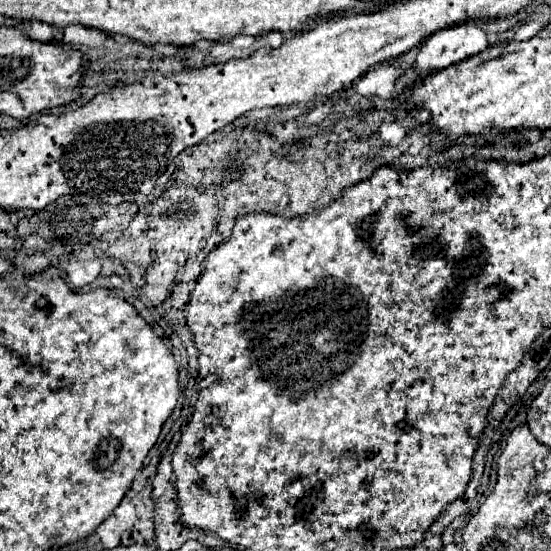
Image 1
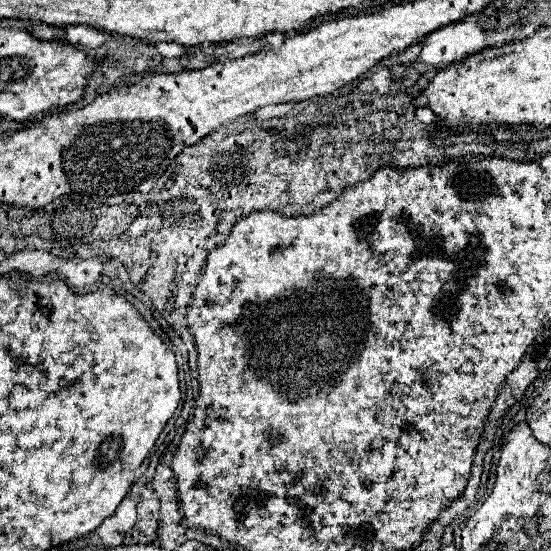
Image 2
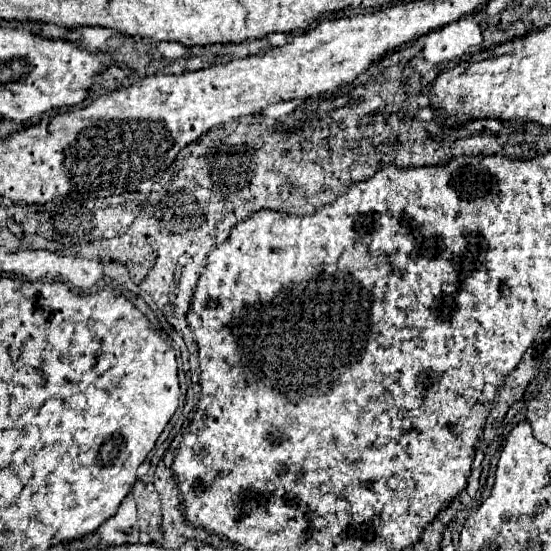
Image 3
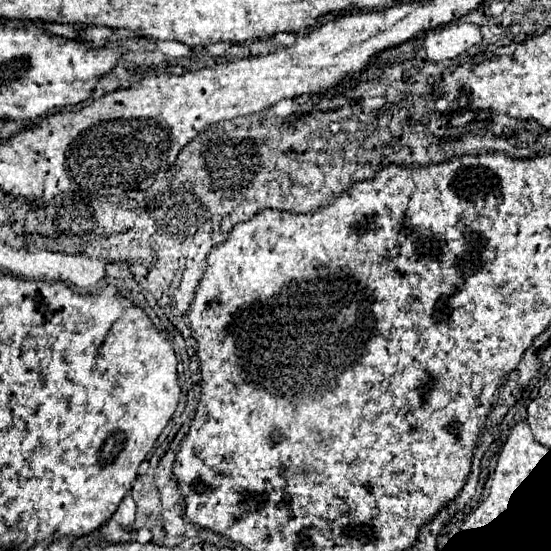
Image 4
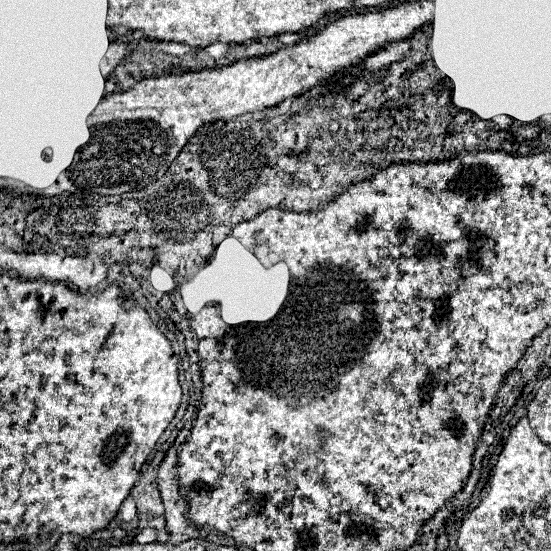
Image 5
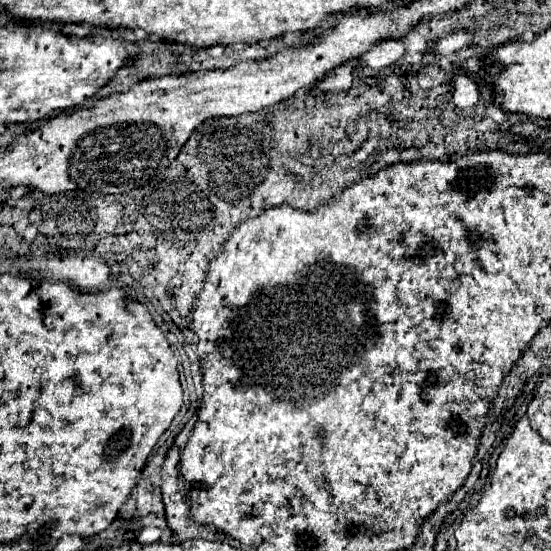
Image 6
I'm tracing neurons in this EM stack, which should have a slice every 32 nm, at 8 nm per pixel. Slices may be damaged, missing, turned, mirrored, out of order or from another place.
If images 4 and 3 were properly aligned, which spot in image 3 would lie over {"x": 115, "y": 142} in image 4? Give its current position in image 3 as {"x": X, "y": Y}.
{"x": 114, "y": 143}

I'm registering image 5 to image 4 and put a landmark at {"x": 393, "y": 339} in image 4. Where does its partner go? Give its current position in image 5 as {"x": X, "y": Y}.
{"x": 393, "y": 338}

